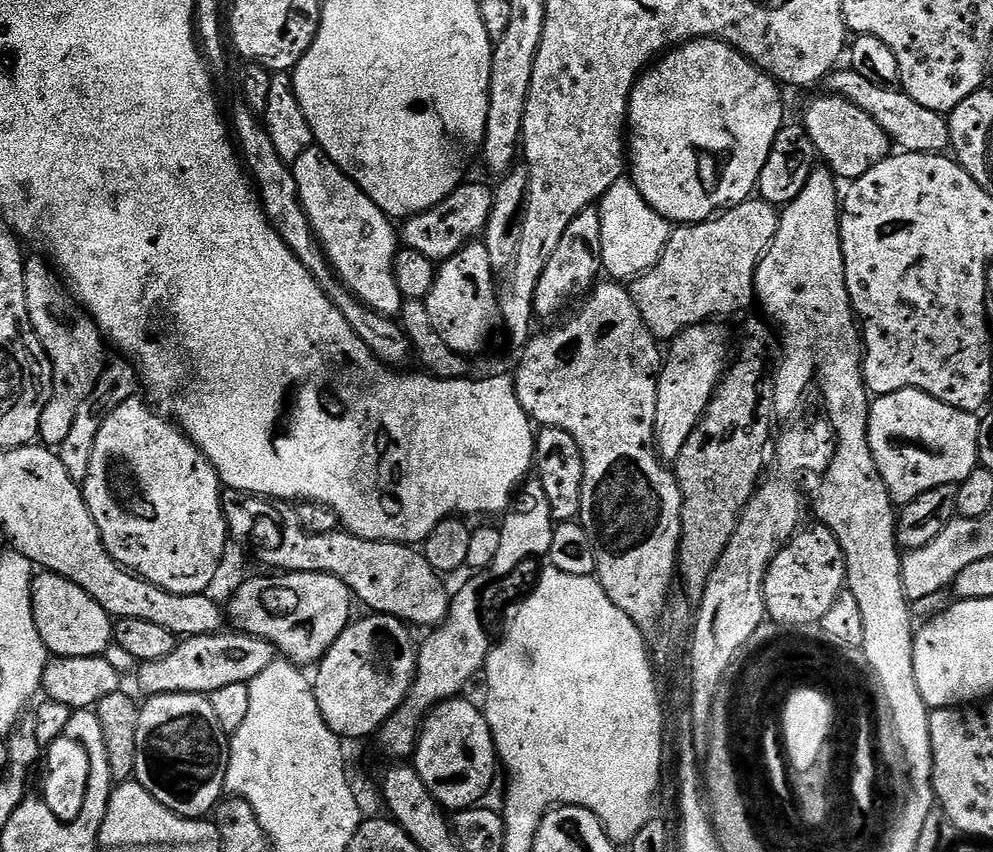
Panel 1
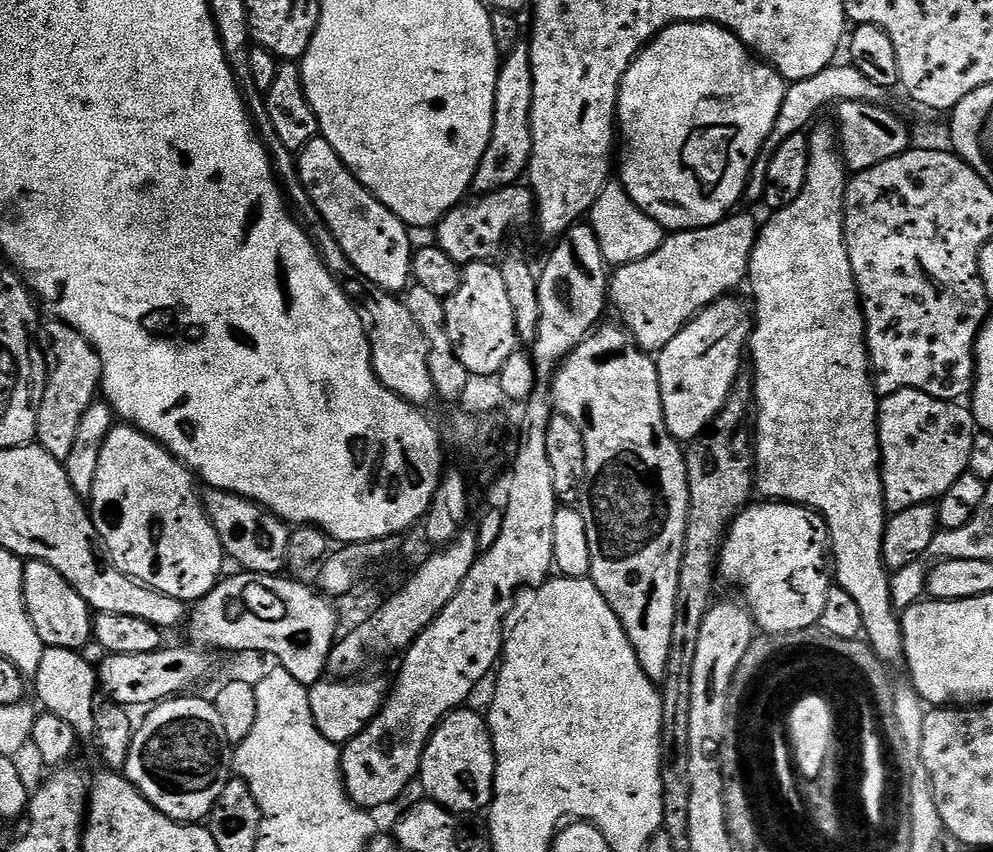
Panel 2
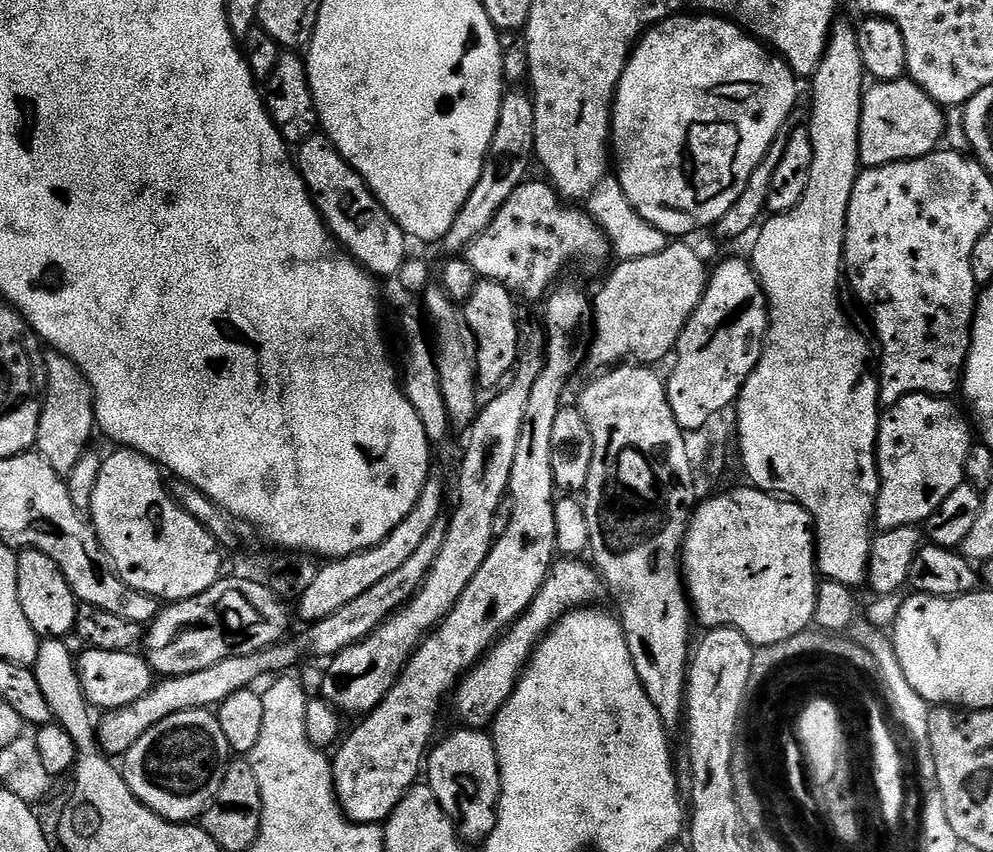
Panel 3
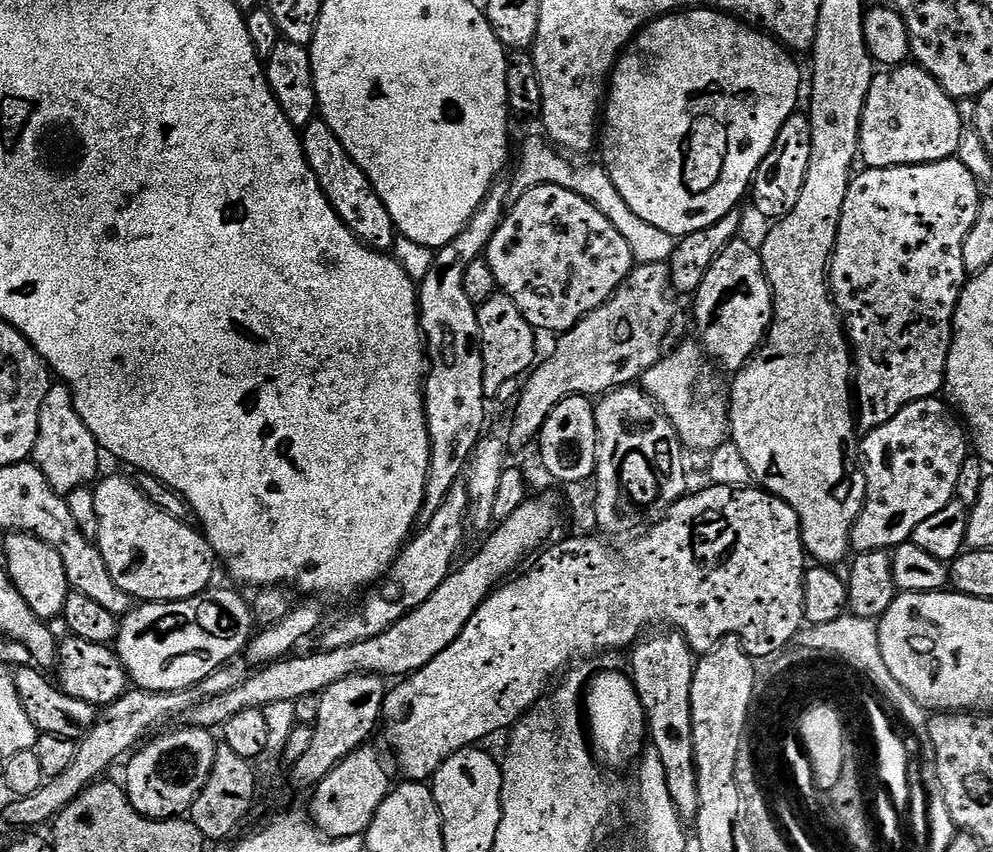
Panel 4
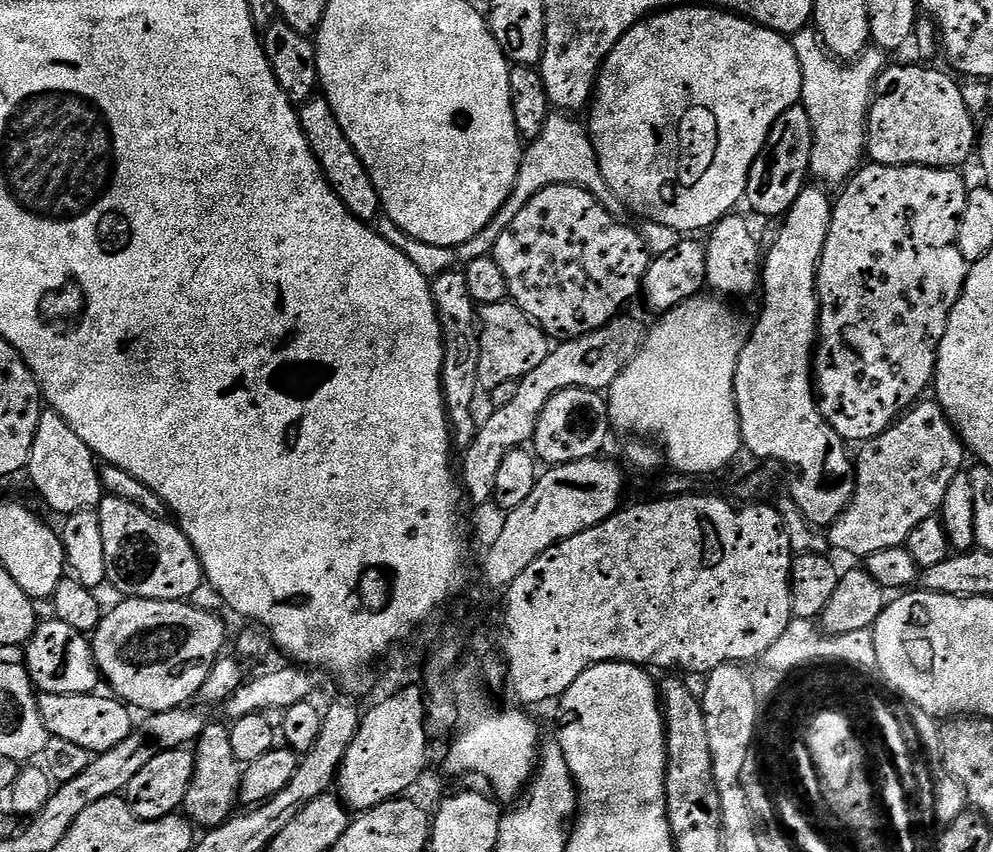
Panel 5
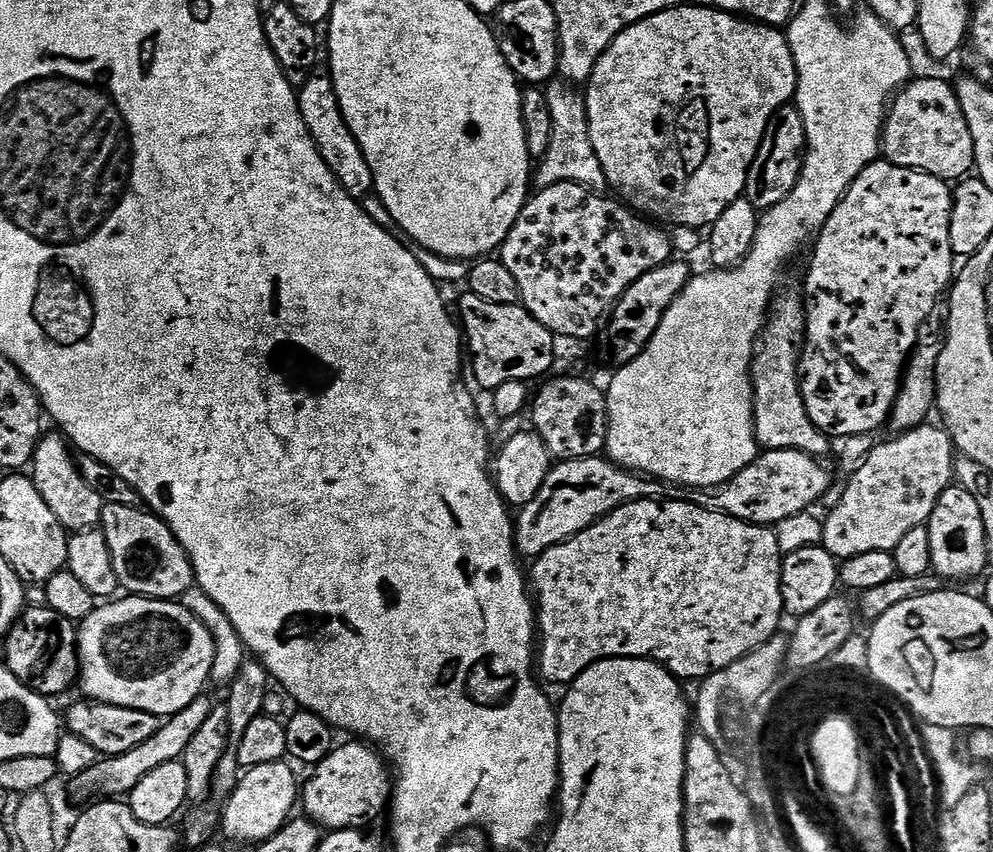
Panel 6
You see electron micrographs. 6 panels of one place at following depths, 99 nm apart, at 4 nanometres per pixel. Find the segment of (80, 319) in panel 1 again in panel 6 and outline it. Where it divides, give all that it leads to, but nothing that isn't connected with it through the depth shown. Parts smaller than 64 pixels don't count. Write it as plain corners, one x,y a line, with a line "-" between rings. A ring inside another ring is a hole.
45,435
36,446
36,453
32,455
30,475
34,486
38,486
38,494
50,506
50,511
69,533
87,532
95,529
102,518
105,503
102,494
96,493
82,478
80,465
73,449
63,435

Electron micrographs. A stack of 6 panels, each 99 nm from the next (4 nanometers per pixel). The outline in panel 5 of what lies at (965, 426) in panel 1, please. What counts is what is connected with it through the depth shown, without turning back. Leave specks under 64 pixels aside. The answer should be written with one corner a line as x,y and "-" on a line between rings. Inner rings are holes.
920,402
907,414
900,417
891,428
887,428
875,440
867,441
860,452
860,460
855,461
856,489
848,508
827,529
828,543
840,552
849,552
852,556
866,558
870,554
878,554
878,550
890,550
908,543
908,536
918,526
918,522
926,522
926,518
939,513
942,502
946,498
946,490
950,490
950,482
965,467
966,449
964,441
956,435
956,429
948,421
939,404

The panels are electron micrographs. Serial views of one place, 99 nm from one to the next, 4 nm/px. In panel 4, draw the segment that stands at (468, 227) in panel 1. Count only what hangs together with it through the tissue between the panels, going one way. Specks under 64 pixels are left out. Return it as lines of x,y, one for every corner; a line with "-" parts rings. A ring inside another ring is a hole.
557,184
534,186
514,201
490,238
486,259
494,272
497,289
511,298
514,306
522,310
522,318
526,318
526,322
540,334
563,334
578,326
586,314
598,310
598,306
615,294
634,267
630,242
618,234
614,222
610,222
602,210
590,206
586,198

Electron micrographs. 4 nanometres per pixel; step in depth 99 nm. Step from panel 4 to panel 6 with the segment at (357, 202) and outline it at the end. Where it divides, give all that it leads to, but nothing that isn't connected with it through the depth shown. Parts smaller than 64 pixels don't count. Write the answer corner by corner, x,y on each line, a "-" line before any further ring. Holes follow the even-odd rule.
309,75
298,88
298,99
302,118
306,122
306,130
310,130
310,138
314,138
314,146
318,154
322,154
322,162
330,166
334,178
356,200
363,201
365,196
373,195
370,166
366,166
366,158
354,138
350,134
350,126
346,126
346,118
342,118
342,110
338,106
338,98
334,94
334,82
331,75

